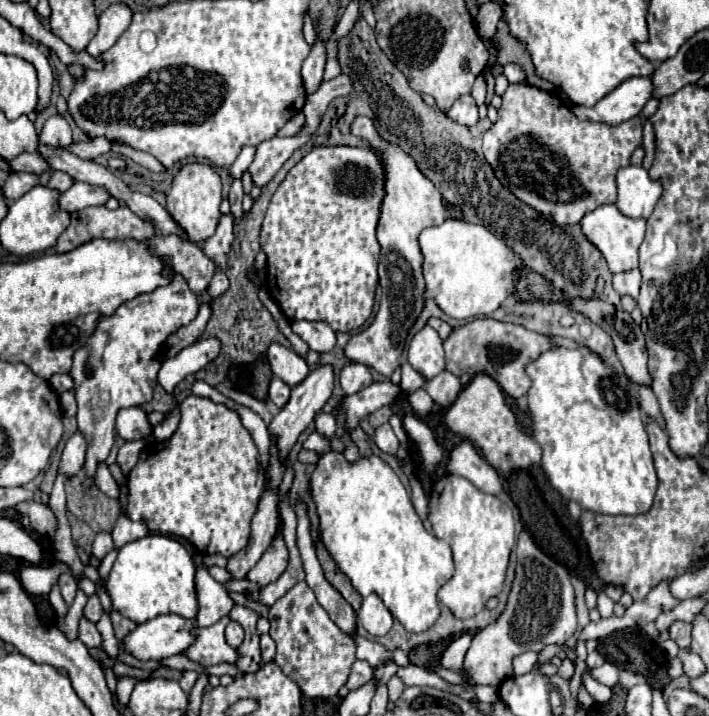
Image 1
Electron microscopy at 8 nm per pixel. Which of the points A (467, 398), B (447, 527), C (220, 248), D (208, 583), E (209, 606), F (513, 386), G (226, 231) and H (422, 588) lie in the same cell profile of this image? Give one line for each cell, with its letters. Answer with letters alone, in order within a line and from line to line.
A
B
C G
D E
F
H

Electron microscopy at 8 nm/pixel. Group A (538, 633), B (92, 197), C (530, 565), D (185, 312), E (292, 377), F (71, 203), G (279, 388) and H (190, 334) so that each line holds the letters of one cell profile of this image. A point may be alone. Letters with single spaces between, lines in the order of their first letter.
A C
B F
D
E
G
H

